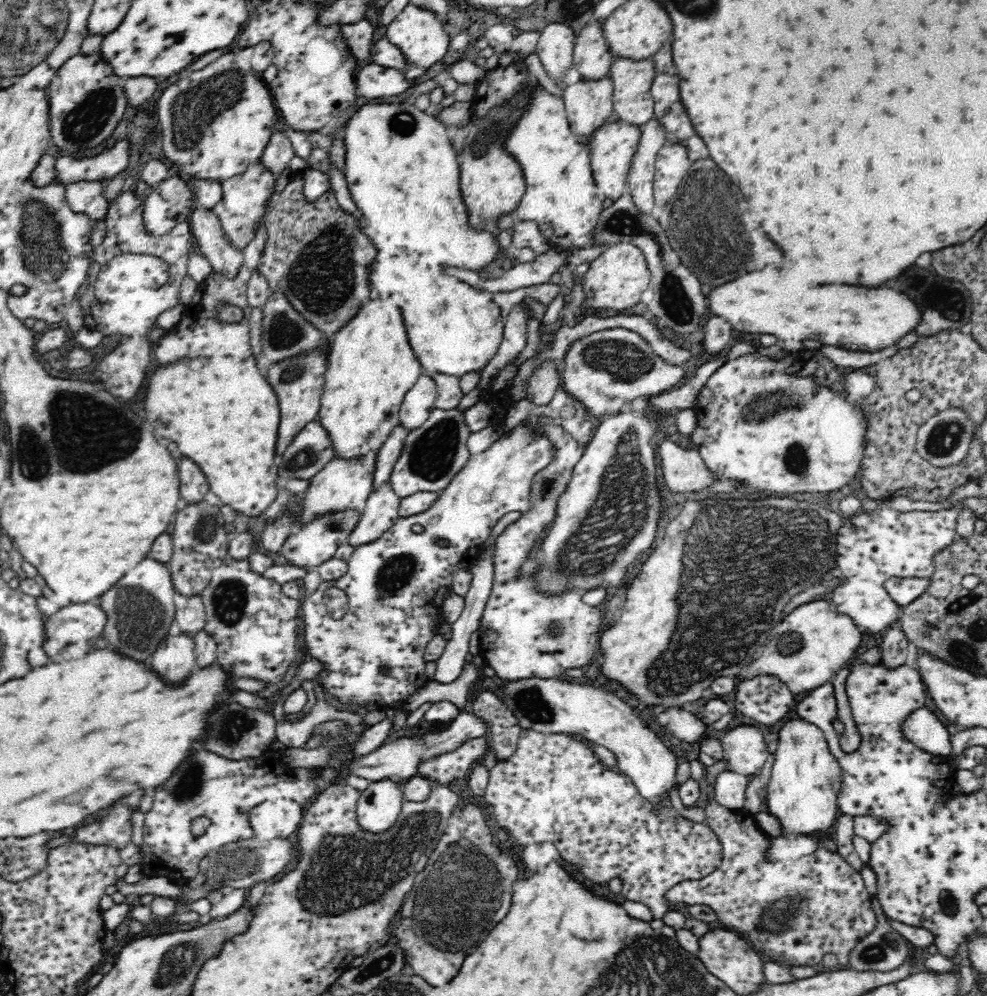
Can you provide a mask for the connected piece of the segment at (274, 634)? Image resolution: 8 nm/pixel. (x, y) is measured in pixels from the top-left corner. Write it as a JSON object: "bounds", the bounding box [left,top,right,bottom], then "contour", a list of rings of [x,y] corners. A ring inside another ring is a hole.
{"bounds":[200,557,301,686],"contour":[[[231,557],[210,576],[210,582],[200,595],[204,605],[206,632],[216,643],[216,663],[232,678],[253,678],[268,686],[278,684],[284,678],[288,666],[296,664],[296,642],[298,642],[298,610],[301,604],[297,599],[288,598],[280,593],[280,585],[264,579],[253,572],[247,560],[236,562]]]}

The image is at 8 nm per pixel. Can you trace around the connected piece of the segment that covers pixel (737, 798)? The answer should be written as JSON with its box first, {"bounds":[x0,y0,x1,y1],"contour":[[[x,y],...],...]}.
{"bounds":[713,770,751,811],"contour":[[[725,770],[718,774],[713,785],[713,797],[724,808],[735,811],[742,809],[744,791],[751,777]]]}

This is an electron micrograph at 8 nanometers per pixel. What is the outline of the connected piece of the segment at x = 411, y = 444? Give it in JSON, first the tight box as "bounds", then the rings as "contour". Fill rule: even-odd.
{"bounds":[388,407,471,499],"contour":[[[458,407],[450,410],[434,408],[428,420],[406,434],[402,440],[402,452],[390,472],[388,483],[400,499],[407,498],[416,492],[442,492],[450,484],[453,476],[462,470],[471,454],[466,447],[470,431],[464,425],[462,410]]]}

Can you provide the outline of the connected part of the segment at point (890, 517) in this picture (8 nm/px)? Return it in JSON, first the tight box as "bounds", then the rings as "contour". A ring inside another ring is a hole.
{"bounds":[836,499,969,584],"contour":[[[963,499],[950,510],[936,512],[896,512],[876,510],[858,512],[838,530],[836,537],[836,573],[864,581],[884,584],[888,578],[929,578],[935,571],[933,557],[958,538],[958,516],[969,506]]]}

